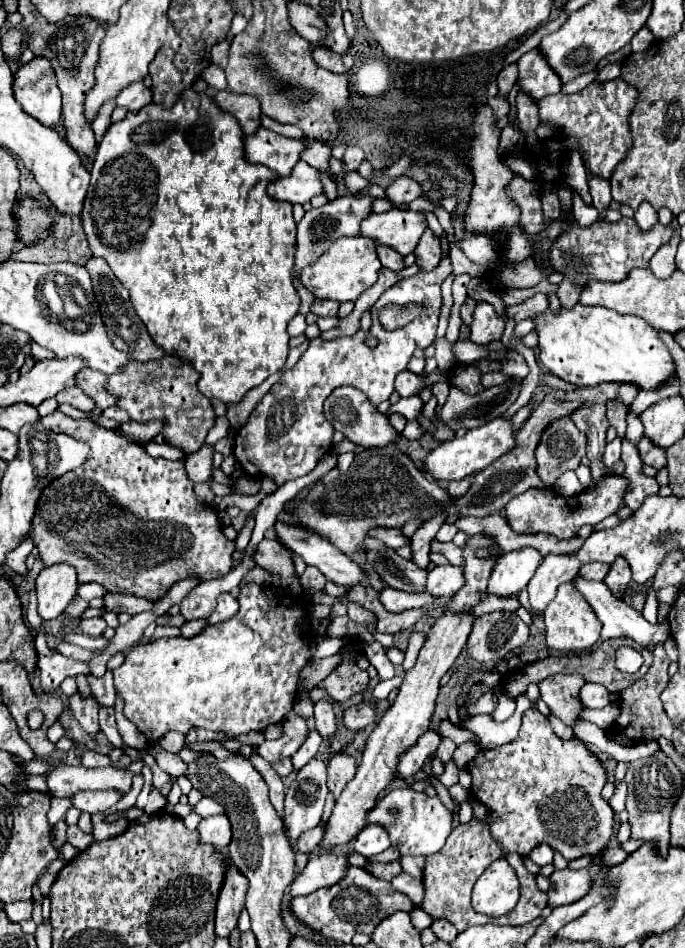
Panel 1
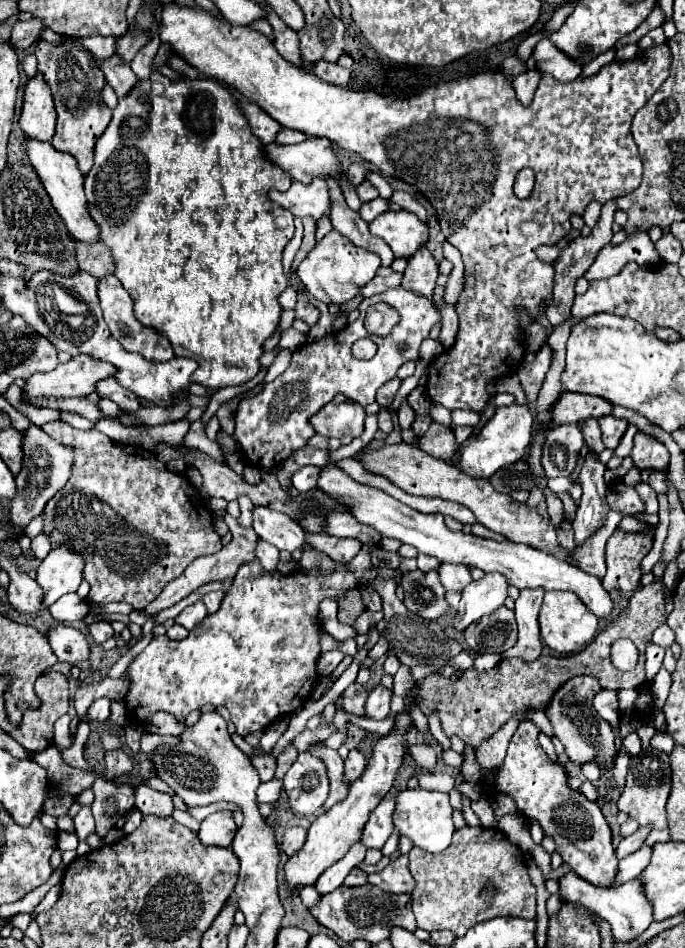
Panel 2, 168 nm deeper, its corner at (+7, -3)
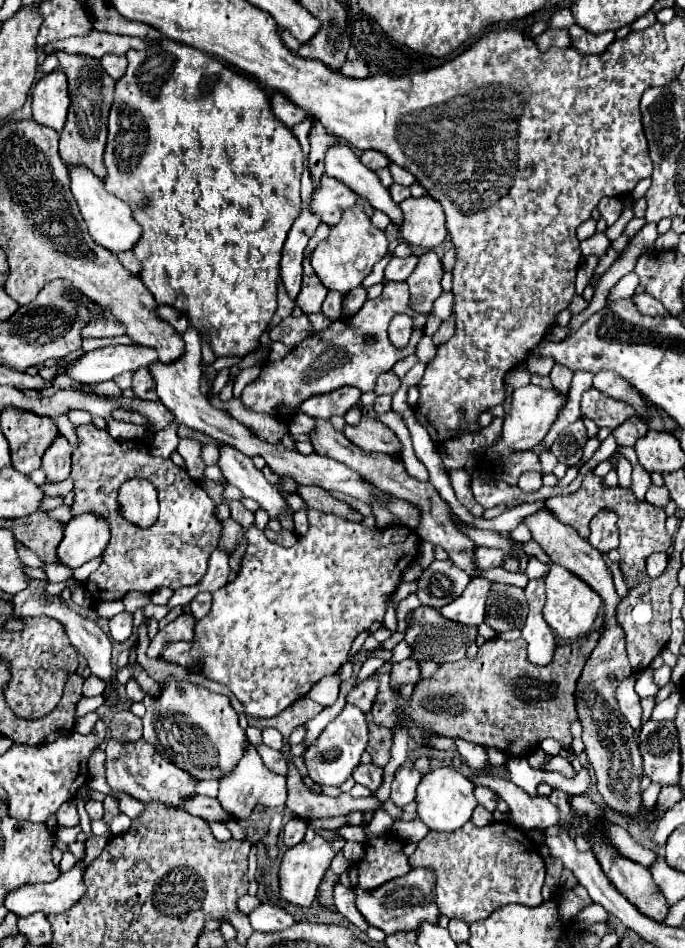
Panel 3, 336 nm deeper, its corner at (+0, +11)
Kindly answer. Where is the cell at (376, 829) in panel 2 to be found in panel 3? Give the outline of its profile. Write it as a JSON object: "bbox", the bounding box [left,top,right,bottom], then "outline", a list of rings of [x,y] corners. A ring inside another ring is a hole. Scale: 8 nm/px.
{"bbox":[390,767,422,809],"outline":[[[400,767],[396,771],[396,777],[392,783],[392,793],[390,793],[390,799],[394,801],[396,807],[402,809],[404,805],[414,801],[416,785],[420,783],[420,779],[422,779],[422,775],[412,767]]]}

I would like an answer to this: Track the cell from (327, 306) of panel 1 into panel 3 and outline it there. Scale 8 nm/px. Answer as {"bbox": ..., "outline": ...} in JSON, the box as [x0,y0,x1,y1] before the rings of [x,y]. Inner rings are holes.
{"bbox":[296,253,328,313],"outline":[[[304,253],[304,279],[302,279],[302,291],[296,297],[296,305],[302,307],[302,311],[308,313],[320,313],[320,307],[324,303],[324,297],[328,293],[328,289],[320,283],[320,279],[316,277],[312,265],[310,265],[310,253]]]}

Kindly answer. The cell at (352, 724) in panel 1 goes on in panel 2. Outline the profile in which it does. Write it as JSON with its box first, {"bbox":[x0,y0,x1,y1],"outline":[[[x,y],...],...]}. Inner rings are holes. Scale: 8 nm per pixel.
{"bbox":[367,685,393,719],"outline":[[[377,685],[371,693],[369,693],[369,699],[367,699],[367,717],[371,719],[385,719],[389,717],[391,713],[391,697],[393,697],[393,691],[383,687],[383,685]]]}

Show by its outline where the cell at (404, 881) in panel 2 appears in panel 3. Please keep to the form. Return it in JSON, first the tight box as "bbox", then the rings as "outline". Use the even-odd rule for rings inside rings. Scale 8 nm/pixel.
{"bbox":[358,833,410,889],"outline":[[[386,833],[384,837],[366,843],[366,853],[358,863],[358,885],[362,889],[376,889],[408,871],[410,865],[408,857],[402,853],[402,843],[394,835]]]}

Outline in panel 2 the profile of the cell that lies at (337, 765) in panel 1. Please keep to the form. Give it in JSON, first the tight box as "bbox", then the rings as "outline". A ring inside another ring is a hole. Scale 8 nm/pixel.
{"bbox":[345,749,367,783],"outline":[[[351,749],[349,757],[345,759],[345,775],[347,775],[347,779],[353,783],[355,779],[359,779],[363,775],[365,767],[367,767],[367,757],[359,749]]]}

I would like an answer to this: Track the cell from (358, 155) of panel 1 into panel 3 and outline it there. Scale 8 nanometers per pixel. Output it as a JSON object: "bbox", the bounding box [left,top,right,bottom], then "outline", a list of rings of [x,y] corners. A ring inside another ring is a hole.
{"bbox":[360,151,390,171],"outline":[[[364,151],[362,153],[362,157],[360,157],[360,161],[368,167],[368,169],[372,169],[372,171],[378,171],[378,169],[382,169],[382,167],[388,167],[388,163],[390,163],[390,159],[384,155],[384,153],[380,153],[380,151]]]}

